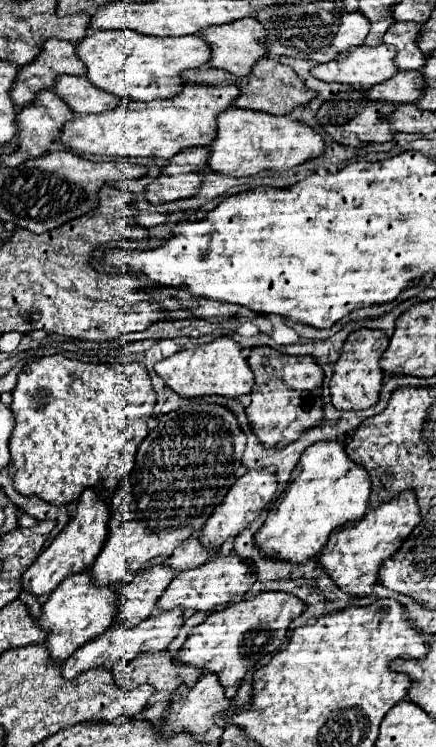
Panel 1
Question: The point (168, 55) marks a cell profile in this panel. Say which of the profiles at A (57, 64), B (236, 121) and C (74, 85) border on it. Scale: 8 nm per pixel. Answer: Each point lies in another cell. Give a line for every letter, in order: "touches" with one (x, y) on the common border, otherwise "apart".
A: touches (80, 59)
B: apart
C: touches (104, 90)

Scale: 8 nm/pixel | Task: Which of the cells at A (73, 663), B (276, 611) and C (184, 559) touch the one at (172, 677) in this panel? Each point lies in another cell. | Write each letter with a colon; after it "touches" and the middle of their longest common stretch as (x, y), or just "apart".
A: touches (136, 657)
B: touches (186, 665)
C: apart

